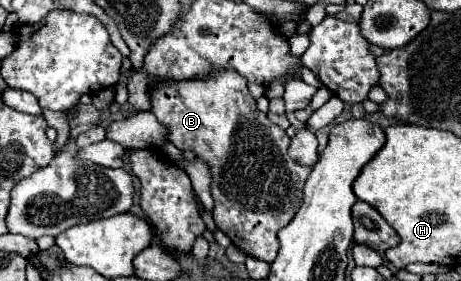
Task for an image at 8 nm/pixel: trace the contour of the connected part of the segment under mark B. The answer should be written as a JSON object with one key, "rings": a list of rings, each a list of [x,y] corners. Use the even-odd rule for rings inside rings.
{"rings":[[[215,69],[207,77],[193,77],[187,81],[155,81],[151,87],[151,111],[157,121],[167,127],[169,141],[181,151],[193,151],[211,171],[211,197],[215,201],[213,219],[217,227],[251,257],[271,263],[279,251],[277,231],[285,227],[303,199],[303,183],[309,177],[311,167],[303,167],[287,155],[287,133],[271,123],[265,113],[255,105],[247,89],[247,79],[231,69]]]}

